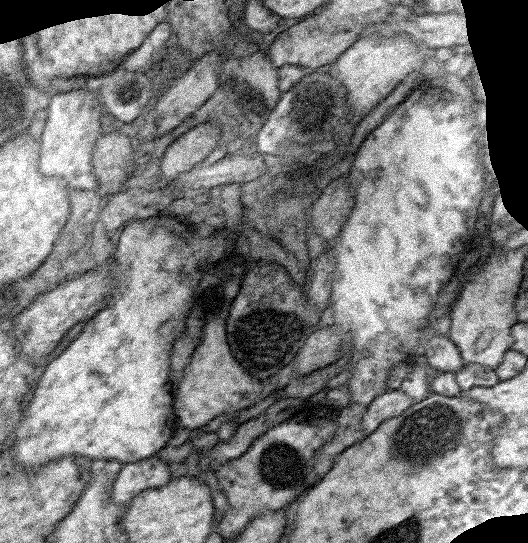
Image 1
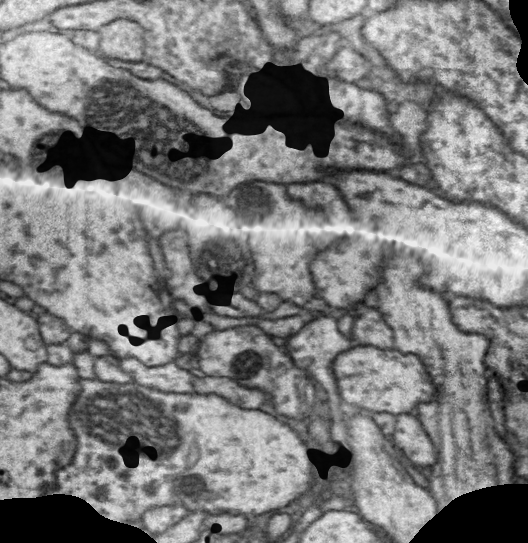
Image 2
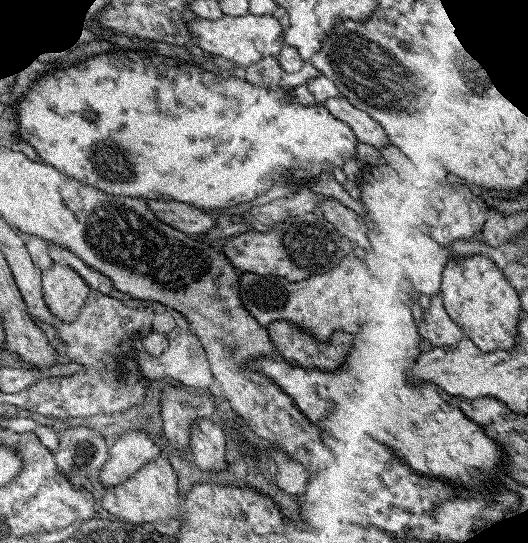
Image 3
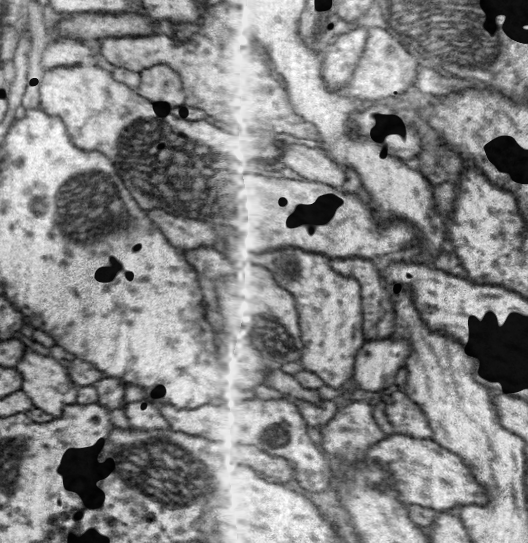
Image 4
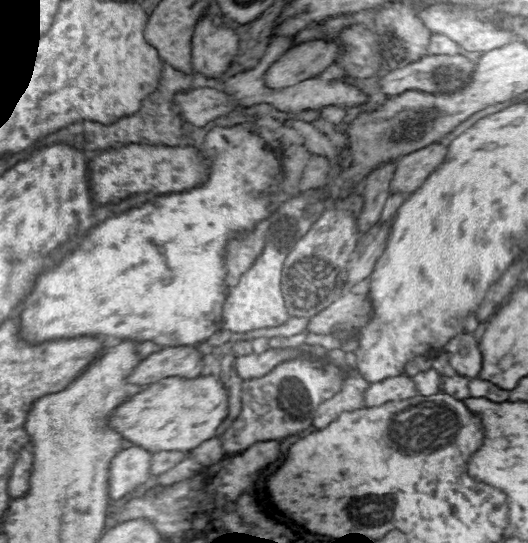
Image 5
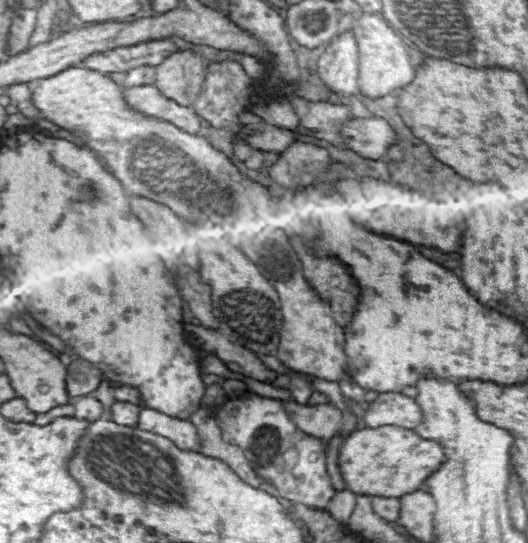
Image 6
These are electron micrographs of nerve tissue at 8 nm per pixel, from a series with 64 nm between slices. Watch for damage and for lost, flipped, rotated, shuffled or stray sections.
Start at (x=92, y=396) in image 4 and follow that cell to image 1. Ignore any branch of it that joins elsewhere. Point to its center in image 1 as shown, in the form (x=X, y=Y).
(x=447, y=384)

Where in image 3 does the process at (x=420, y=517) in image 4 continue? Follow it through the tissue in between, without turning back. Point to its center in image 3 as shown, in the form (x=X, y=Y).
(x=522, y=277)

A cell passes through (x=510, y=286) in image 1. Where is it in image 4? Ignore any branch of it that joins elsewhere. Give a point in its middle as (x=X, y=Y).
(x=44, y=381)

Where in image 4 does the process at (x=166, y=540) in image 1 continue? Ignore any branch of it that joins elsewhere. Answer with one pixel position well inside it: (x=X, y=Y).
(x=431, y=478)

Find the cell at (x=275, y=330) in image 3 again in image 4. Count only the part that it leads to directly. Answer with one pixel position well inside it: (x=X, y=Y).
(x=375, y=307)

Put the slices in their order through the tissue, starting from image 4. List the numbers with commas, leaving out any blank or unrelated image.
4, 2, 3, 6, 5, 1

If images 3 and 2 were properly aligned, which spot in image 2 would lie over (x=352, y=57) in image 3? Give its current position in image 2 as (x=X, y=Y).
(x=94, y=409)

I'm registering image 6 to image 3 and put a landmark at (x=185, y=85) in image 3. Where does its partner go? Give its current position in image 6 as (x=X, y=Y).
(x=46, y=305)

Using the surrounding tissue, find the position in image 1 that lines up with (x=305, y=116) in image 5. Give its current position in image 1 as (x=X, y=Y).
(x=199, y=199)

